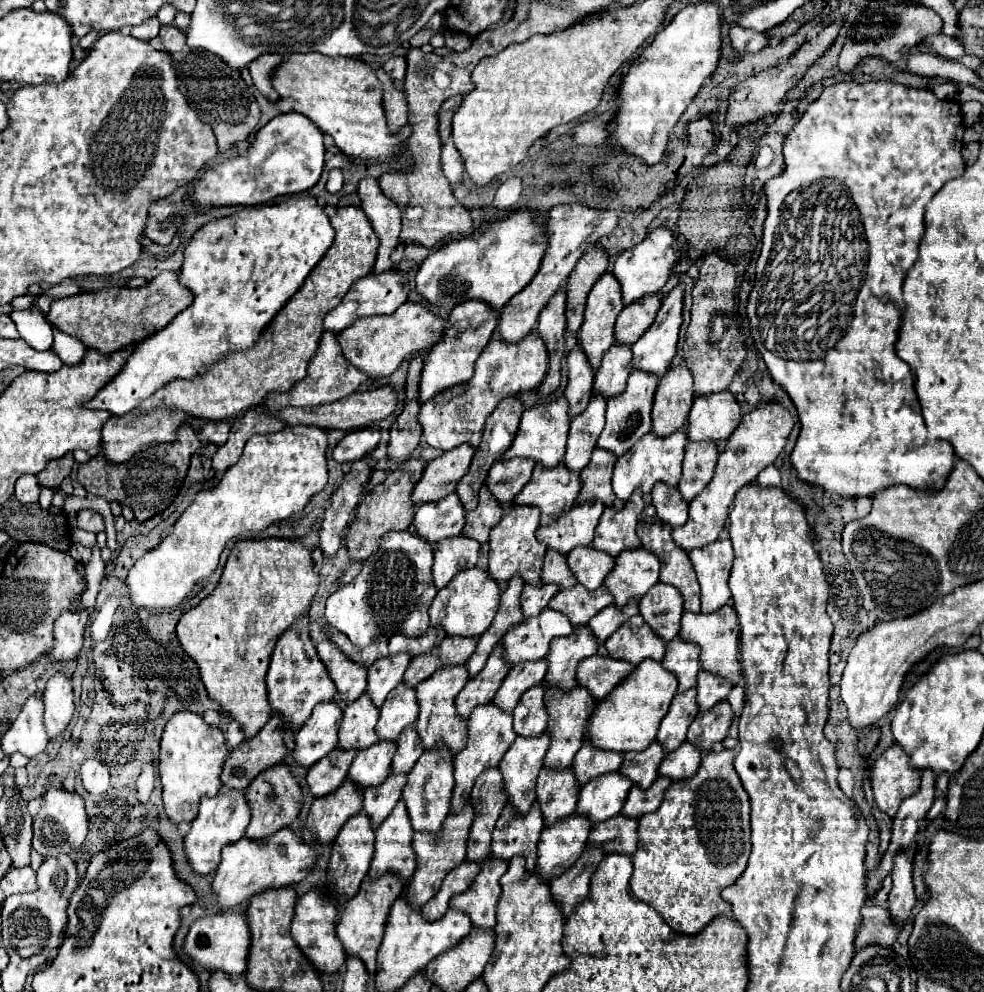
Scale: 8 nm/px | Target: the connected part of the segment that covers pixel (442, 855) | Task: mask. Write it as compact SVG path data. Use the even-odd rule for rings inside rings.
M469 801L467 805L463 805L461 811L449 811L449 815L445 817L443 827L437 835L415 831L413 849L417 853L417 869L411 877L411 883L405 887L405 897L413 907L423 907L439 891L445 875L451 869L455 869L459 863L463 863L465 851L467 851L467 835L469 835L469 827L471 827L473 817L475 817L475 811Z

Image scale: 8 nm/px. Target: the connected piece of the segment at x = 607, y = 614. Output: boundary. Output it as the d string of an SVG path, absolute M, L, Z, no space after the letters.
M631 599L631 603L627 603L627 607L623 607L623 609L609 605L603 611L599 611L599 615L595 615L595 619L591 619L589 627L591 627L593 635L597 637L599 645L603 645L611 633L615 633L629 617L633 617L637 613L639 613L639 599Z

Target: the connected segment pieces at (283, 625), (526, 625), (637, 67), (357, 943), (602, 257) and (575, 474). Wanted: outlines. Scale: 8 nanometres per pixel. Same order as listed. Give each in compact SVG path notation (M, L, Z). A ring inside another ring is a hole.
M279 537L243 539L237 541L231 549L231 555L215 591L207 595L197 607L183 613L177 623L177 637L183 649L199 665L199 673L207 687L207 693L231 713L231 717L243 727L245 737L255 735L271 717L271 705L265 685L271 651L277 639L289 629L289 625L311 607L317 587L319 573L315 573L311 549L307 549L301 541Z
M545 607L543 613L531 619L523 619L519 625L513 625L507 631L507 635L503 637L505 659L513 665L519 661L543 659L549 651L551 639L571 633L573 625L569 623L569 619L563 613Z
M697 3L687 5L681 9L673 21L655 35L653 43L641 51L639 59L631 63L629 73L623 77L617 101L619 101L619 113L617 113L617 127L611 133L611 141L617 149L623 149L631 155L641 157L647 165L655 165L661 161L663 151L667 147L667 139L675 123L679 121L681 113L687 109L687 105L693 101L697 91L701 89L703 81L713 75L713 71L719 65L721 59L721 11L713 3Z
M385 873L381 877L365 877L361 883L361 889L355 897L343 903L341 919L337 923L337 937L341 939L347 955L357 955L363 959L367 971L375 973L375 955L383 937L383 927L391 909L391 903L401 895L403 881L399 881L399 875Z
M593 247L579 259L575 265L575 271L571 271L567 279L567 331L577 333L583 323L583 311L585 311L585 299L595 285L595 281L607 271L609 267L609 255Z
M559 463L557 467L543 467L543 465L535 465L533 469L533 477L531 481L521 489L521 493L515 497L515 505L537 505L541 509L541 525L549 525L553 519L557 519L559 515L567 513L577 495L581 491L581 479L579 479L579 471L571 471L567 469L563 463Z

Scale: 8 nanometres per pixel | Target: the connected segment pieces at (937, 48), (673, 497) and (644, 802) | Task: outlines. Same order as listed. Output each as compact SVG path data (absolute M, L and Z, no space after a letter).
M943 33L939 35L933 35L933 37L927 37L927 41L933 45L933 51L945 59L951 59L951 61L957 61L959 57L963 57L963 43L961 39L957 37L947 37Z
M655 483L651 491L651 503L655 505L657 515L671 527L679 527L687 521L689 503L679 495L677 487L669 487L667 483Z
M657 777L655 783L649 789L641 789L641 787L633 785L633 789L629 791L629 799L627 799L621 813L627 815L627 817L637 819L637 817L641 817L649 811L655 811L663 801L663 793L669 787L669 783L671 783L671 779Z

